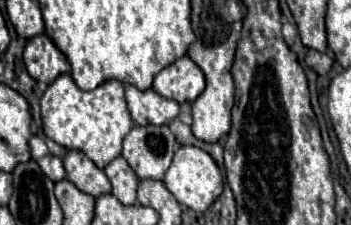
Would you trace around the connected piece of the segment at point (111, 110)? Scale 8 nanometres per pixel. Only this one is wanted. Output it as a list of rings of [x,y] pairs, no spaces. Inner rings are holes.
[[[68,73],[60,75],[44,91],[40,107],[44,133],[66,149],[78,149],[86,153],[100,169],[104,169],[112,159],[120,155],[122,141],[134,127],[124,99],[124,85],[116,79],[102,83],[94,91],[82,91]]]

